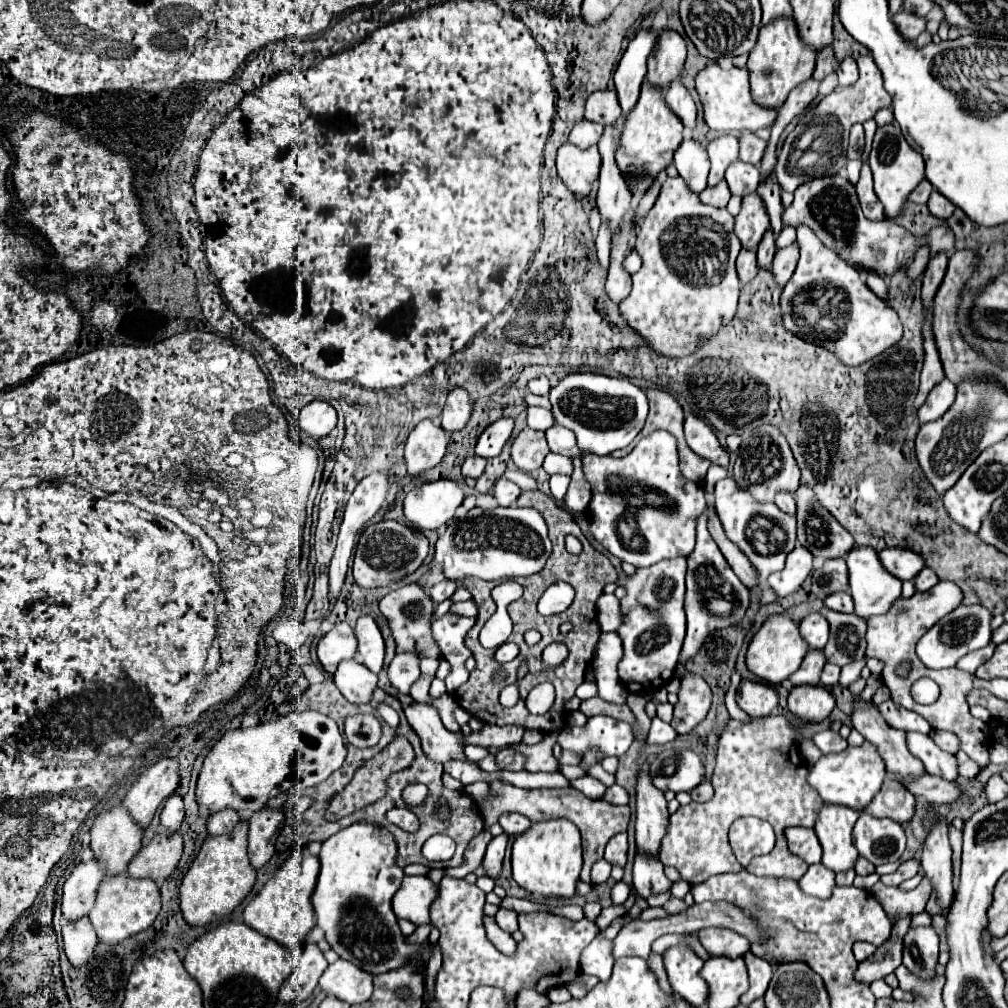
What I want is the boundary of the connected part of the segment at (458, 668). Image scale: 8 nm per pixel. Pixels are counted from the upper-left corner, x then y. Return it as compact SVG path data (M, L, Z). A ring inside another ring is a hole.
M446 612L432 624L432 632L438 646L442 648L442 656L450 664L450 674L444 678L450 694L454 694L456 688L468 680L468 670L464 662L470 658L472 652L464 648L464 636L474 624L476 618L466 618L450 612Z

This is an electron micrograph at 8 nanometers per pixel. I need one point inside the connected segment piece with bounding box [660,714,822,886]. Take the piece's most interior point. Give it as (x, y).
(753, 776)

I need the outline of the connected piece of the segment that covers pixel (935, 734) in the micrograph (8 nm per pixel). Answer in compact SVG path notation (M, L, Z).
M932 730L930 736L932 736L932 740L934 740L942 750L952 752L952 754L960 752L960 742L958 742L958 736L956 736L956 734L950 734L950 732L946 732L946 730Z

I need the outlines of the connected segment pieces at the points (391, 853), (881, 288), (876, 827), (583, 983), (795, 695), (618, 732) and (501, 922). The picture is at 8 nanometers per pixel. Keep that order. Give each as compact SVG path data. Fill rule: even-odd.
M366 820L330 836L322 842L318 856L320 874L312 894L316 924L326 932L330 948L340 958L362 966L370 974L394 970L416 952L414 944L406 944L390 904L404 878L396 856L398 844L394 836L386 828Z
M860 270L860 274L864 276L864 280L870 286L870 290L874 290L886 302L888 300L888 286L886 286L886 282L878 274L874 274L874 272L862 272Z
M866 812L860 814L854 826L854 846L874 866L900 860L906 848L904 828L888 818L874 818Z
M580 974L574 982L570 982L566 988L572 992L572 996L574 998L582 998L582 996L586 996L592 988L594 988L594 984L598 982L598 978L594 978L594 976L584 976L584 974Z
M796 686L788 696L788 710L810 724L828 718L834 706L834 696L822 686Z
M594 716L584 727L568 727L560 732L558 744L576 752L580 758L586 750L602 750L602 756L622 756L634 742L632 726L612 716Z
M500 908L500 910L496 912L496 922L498 922L498 926L500 926L502 930L506 930L506 932L512 934L512 932L518 930L518 912Z

